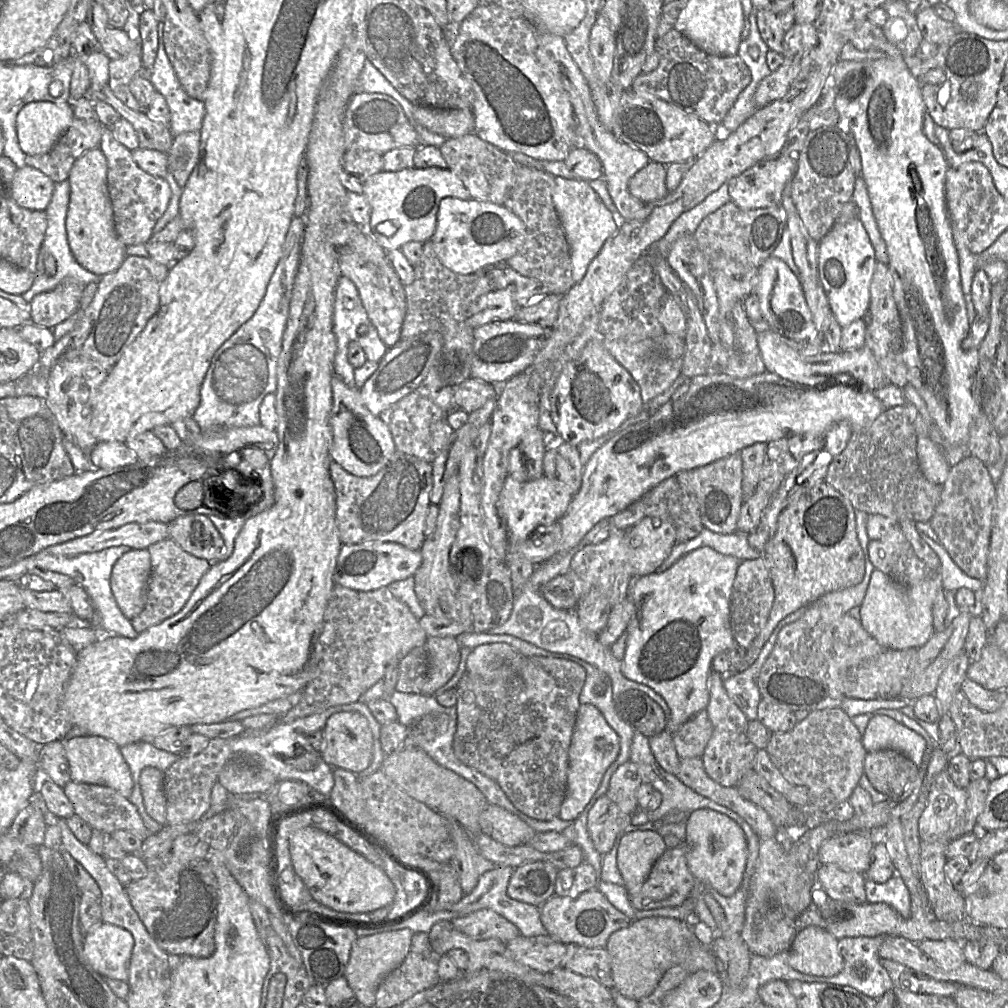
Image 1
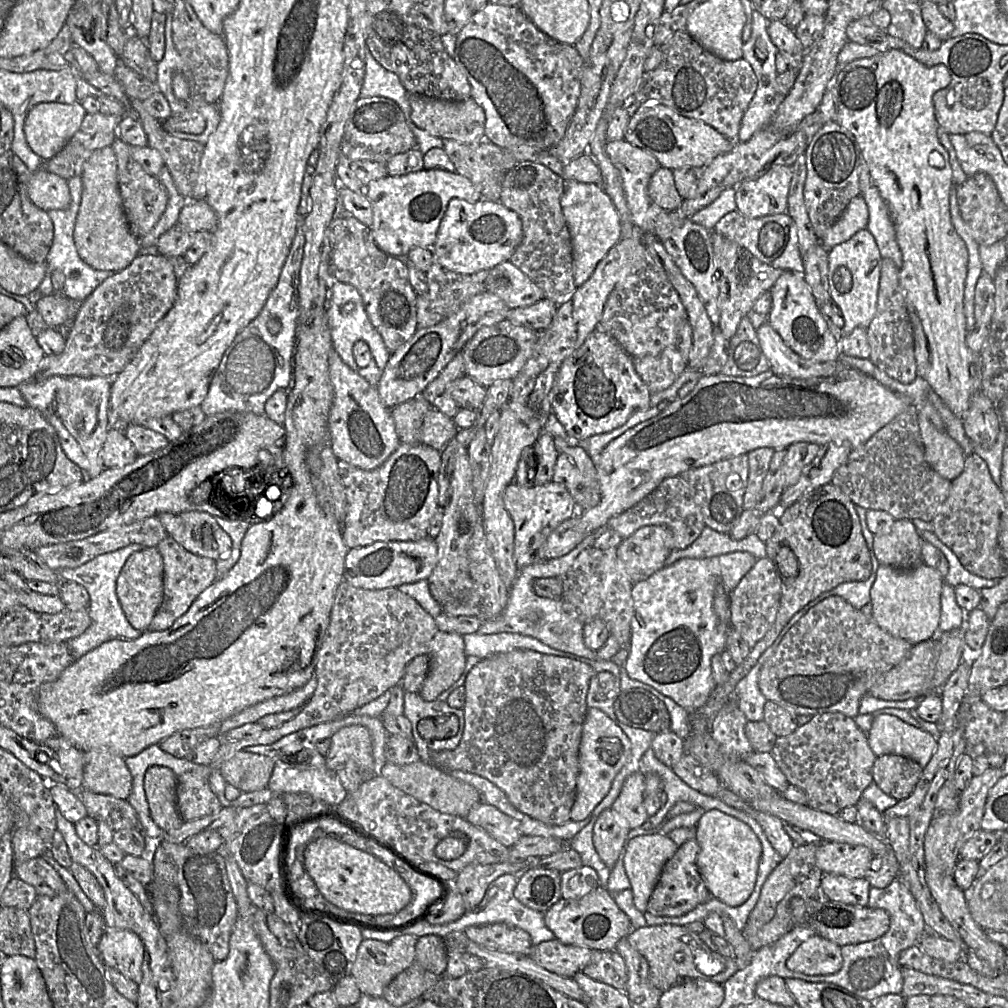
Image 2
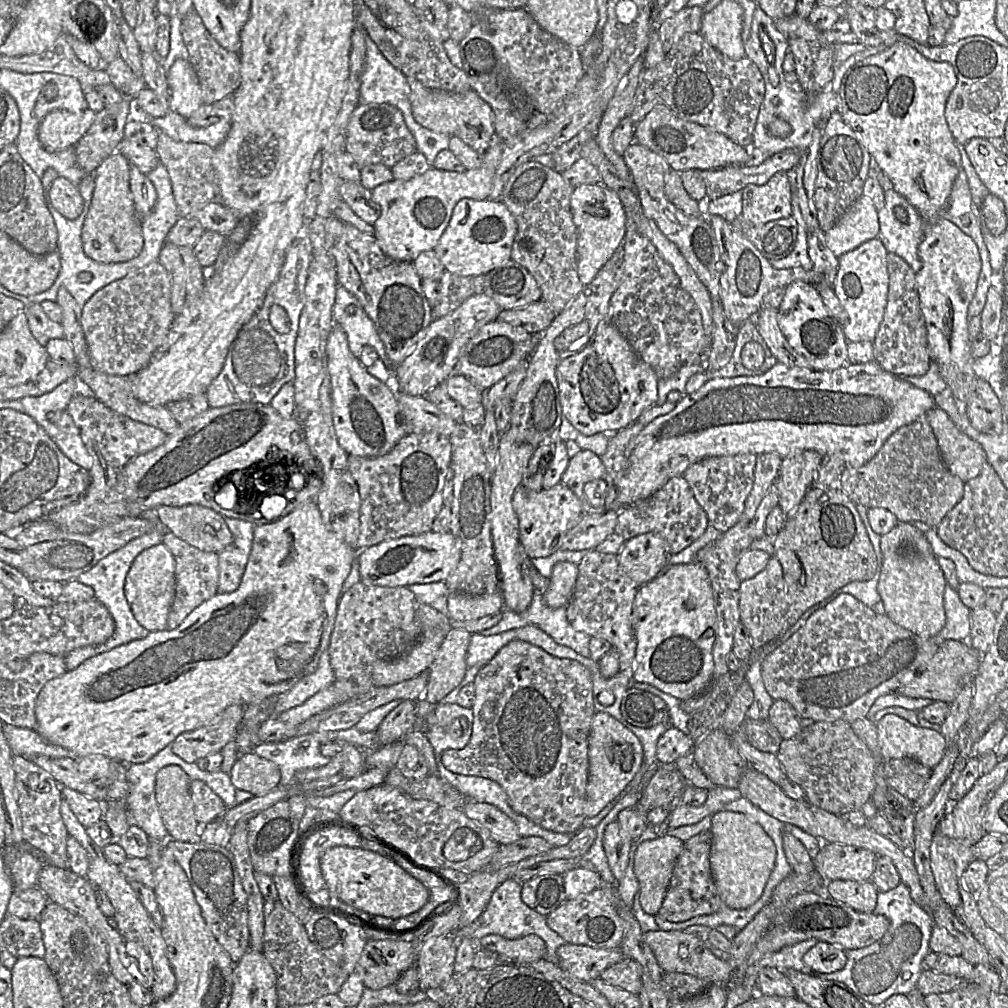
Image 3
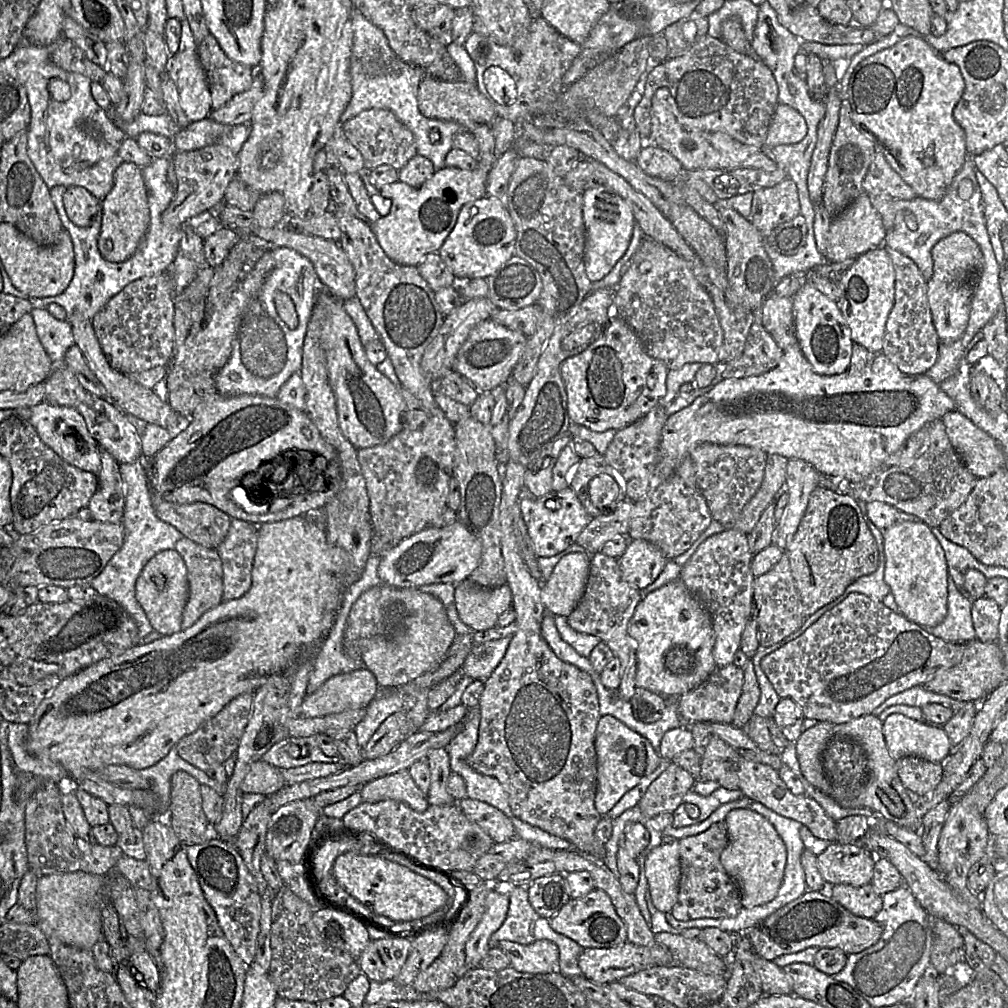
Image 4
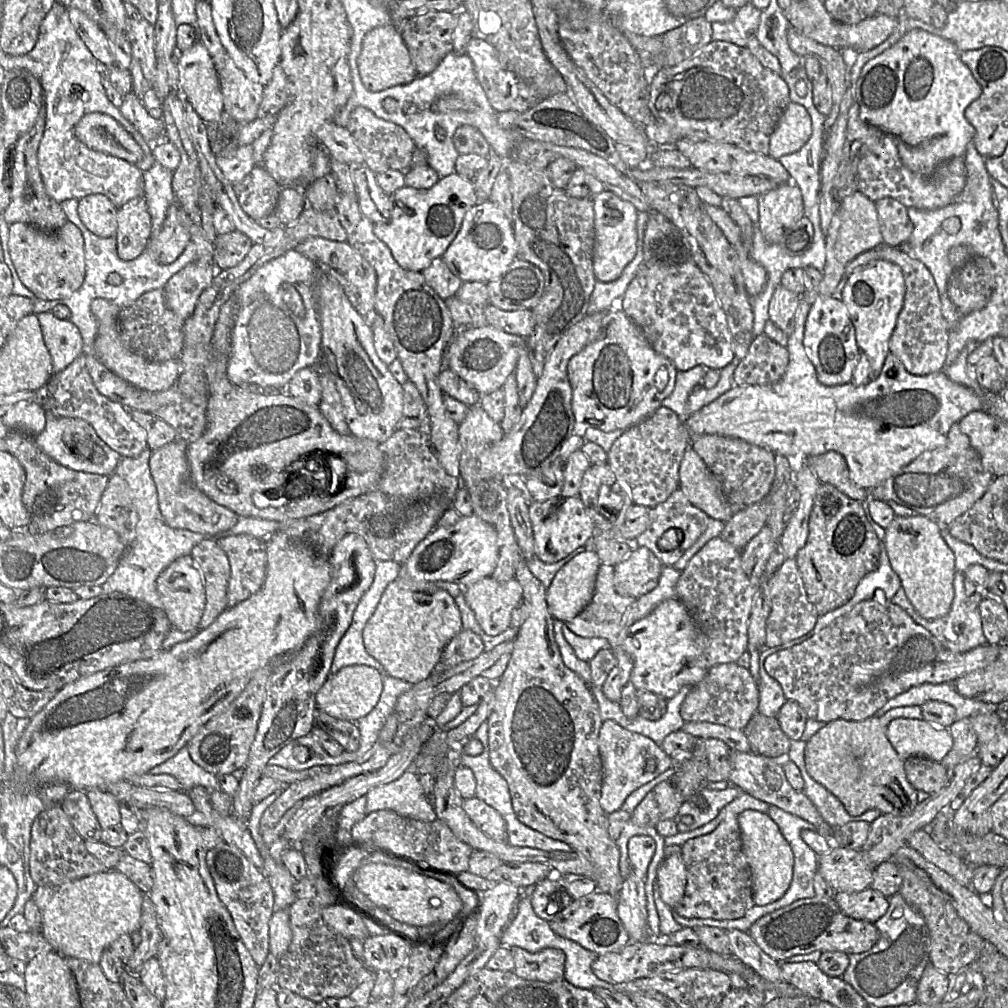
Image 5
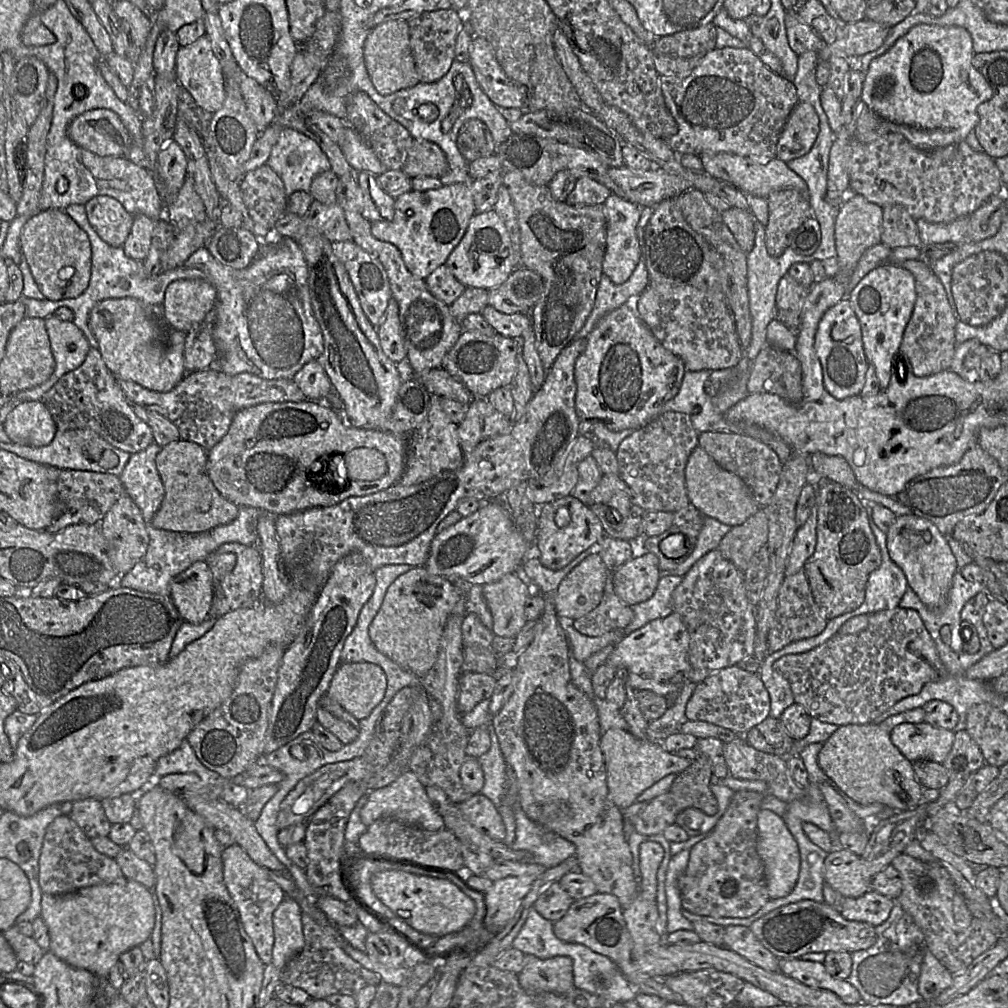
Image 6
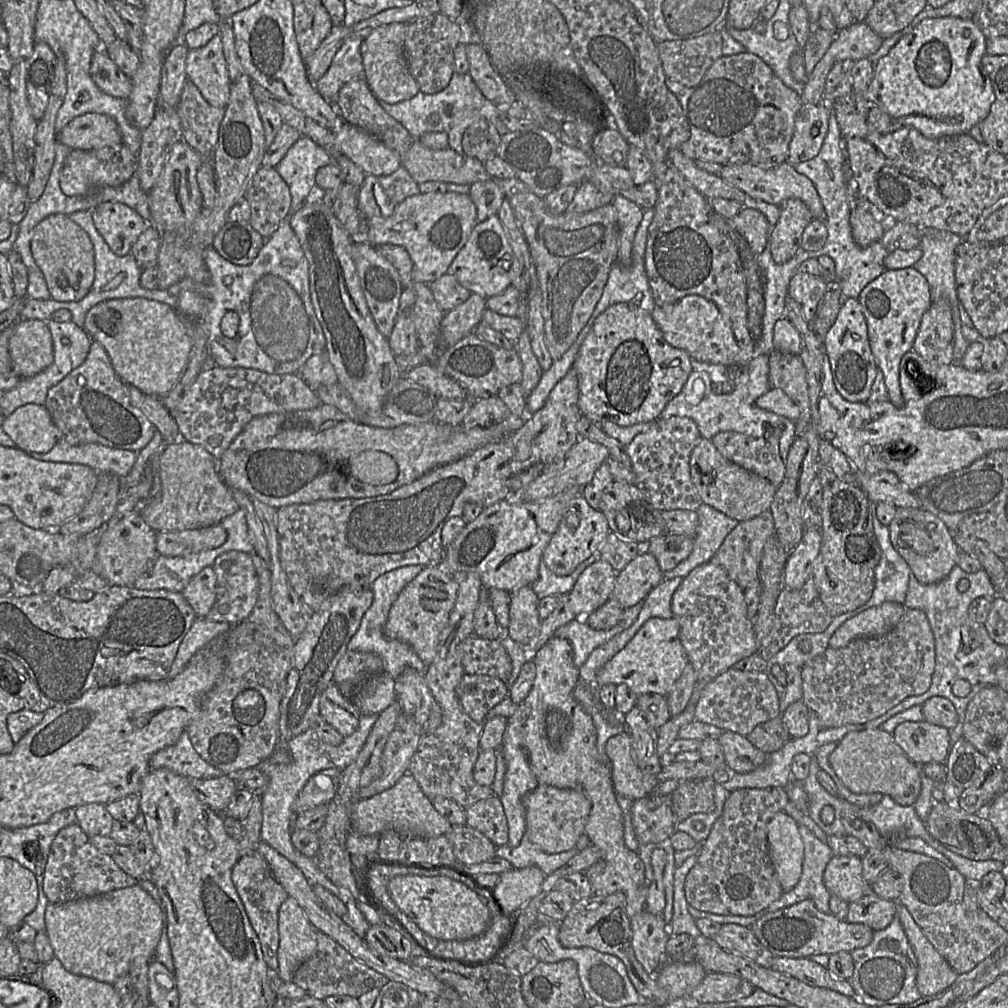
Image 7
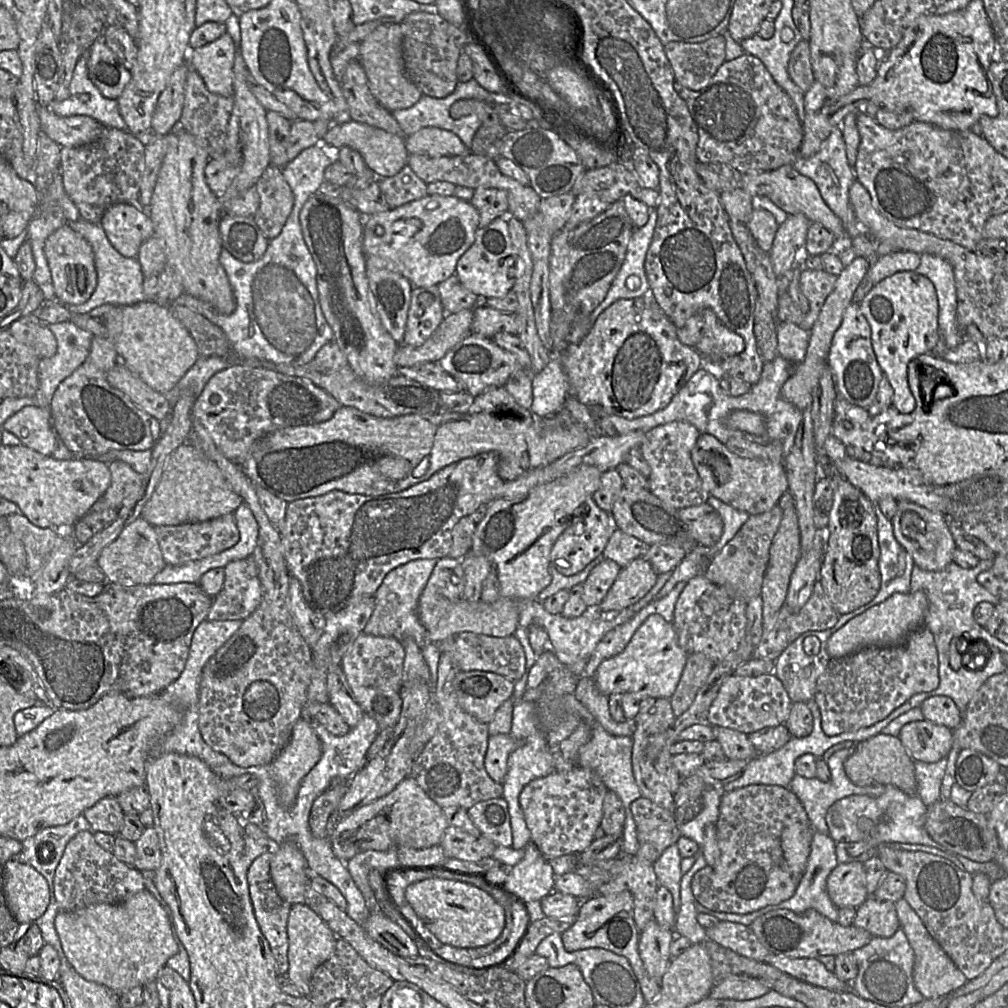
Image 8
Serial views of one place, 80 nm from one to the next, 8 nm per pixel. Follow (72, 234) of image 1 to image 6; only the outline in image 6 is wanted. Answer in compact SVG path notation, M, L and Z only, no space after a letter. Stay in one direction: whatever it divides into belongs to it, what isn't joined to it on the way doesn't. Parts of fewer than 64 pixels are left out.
M143 214L134 215L131 231L122 246L126 256L144 261L150 249L154 223L155 221Z

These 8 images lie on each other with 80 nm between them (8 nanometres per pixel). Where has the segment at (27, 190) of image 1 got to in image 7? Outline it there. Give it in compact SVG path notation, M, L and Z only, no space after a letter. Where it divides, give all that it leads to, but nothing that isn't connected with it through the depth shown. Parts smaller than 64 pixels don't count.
M118 201L98 204L91 210L91 215L99 233L119 256L130 254L138 237L152 224L134 209Z

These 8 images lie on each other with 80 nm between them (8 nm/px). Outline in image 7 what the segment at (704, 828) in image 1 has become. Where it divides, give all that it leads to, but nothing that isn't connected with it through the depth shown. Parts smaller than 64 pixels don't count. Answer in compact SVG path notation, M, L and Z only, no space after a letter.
M779 812L767 827L769 854L778 881L784 892L798 883L804 859L804 844L798 823L784 812Z

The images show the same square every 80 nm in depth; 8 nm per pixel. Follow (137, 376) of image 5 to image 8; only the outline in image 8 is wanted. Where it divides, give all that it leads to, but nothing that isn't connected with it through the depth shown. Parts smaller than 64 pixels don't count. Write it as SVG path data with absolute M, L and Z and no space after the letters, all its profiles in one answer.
M155 301L133 305L104 304L88 313L71 313L70 320L78 327L110 341L123 363L153 390L168 394L200 357L198 346L185 326L173 315L170 306Z

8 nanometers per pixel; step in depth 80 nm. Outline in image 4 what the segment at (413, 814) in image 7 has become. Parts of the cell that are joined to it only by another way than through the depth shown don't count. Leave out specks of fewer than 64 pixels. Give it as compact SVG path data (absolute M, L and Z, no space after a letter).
M407 770L387 775L360 787L362 802L376 803L396 800L407 804L416 812L424 812L429 807L425 795L419 790Z

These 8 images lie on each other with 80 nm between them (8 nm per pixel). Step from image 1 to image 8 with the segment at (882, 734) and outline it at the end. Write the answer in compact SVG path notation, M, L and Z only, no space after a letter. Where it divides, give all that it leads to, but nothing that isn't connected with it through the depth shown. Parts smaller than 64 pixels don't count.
M927 720L905 724L898 738L914 761L933 763L947 757L953 745L953 731Z

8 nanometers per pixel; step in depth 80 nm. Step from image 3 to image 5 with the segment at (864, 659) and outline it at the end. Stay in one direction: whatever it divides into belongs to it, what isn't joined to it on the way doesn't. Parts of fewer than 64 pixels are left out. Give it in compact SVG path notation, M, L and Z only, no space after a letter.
M877 589L873 598L860 601L848 613L836 618L818 633L813 634L799 644L769 655L765 659L763 666L767 673L779 682L785 697L800 704L808 718L822 723L828 723L834 720L861 721L873 717L890 699L906 692L910 688L921 684L953 683L957 678L991 664L996 660L998 654L999 645L996 644L984 644L962 653L954 653L948 650L936 637L918 625L905 610L887 600L882 590Z

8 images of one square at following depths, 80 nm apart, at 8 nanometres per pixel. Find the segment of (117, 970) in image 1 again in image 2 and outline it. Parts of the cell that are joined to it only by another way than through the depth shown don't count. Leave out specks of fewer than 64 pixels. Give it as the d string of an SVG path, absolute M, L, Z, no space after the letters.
M106 927L96 949L107 968L115 968L137 984L141 982L145 948L134 932Z

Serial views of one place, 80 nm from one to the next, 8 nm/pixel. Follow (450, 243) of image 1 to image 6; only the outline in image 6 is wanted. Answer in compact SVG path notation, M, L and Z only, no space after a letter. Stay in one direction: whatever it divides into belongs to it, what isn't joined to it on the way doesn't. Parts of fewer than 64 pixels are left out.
M493 209L476 213L470 219L463 238L450 253L445 265L466 287L491 290L501 285L521 265L521 254L520 251L514 251L505 224Z

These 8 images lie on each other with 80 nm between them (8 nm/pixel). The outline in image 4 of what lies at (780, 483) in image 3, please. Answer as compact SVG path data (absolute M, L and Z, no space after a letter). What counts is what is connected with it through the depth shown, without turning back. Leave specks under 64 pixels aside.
M788 460L784 491L789 496L782 521L776 527L774 543L783 551L803 518L810 494L820 484L821 474L804 460Z

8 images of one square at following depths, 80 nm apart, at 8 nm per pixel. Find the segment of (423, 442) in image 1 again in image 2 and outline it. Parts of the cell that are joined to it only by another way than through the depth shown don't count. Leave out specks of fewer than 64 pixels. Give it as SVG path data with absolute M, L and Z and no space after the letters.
M417 396L391 409L396 433L402 444L421 443L423 420L431 408L430 403Z

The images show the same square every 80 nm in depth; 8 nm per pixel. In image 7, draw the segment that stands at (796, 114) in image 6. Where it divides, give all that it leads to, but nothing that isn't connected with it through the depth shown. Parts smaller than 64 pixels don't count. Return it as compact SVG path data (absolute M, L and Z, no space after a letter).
M822 98L817 105L803 104L795 119L793 137L789 143L786 162L795 165L814 158L820 151L829 127L833 102L838 98Z

